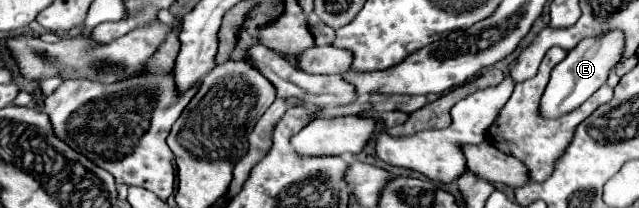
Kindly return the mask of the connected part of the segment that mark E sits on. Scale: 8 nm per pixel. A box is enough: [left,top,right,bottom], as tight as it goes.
[540,31,622,117]

